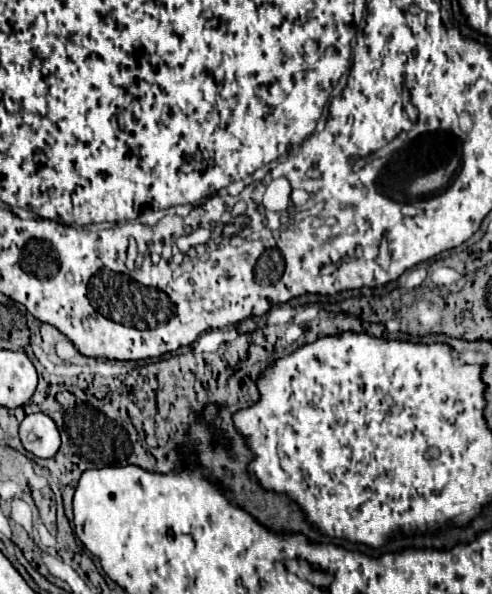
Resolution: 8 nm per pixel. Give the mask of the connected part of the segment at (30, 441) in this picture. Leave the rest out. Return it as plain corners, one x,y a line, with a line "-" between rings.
29,414
19,426
19,438
27,452
37,458
51,458
59,450
59,430
47,414

